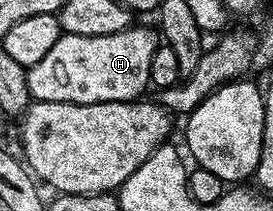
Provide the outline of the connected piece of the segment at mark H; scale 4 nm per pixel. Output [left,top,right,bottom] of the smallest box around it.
[28,24,160,104]

